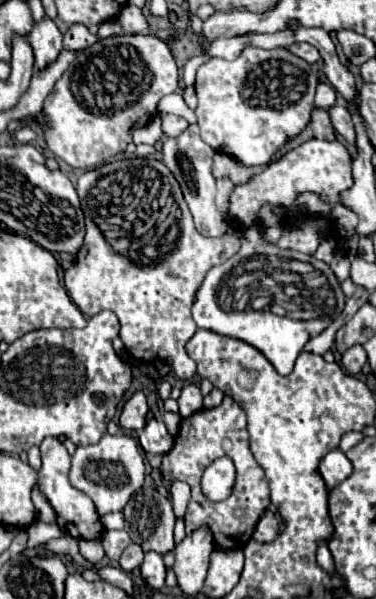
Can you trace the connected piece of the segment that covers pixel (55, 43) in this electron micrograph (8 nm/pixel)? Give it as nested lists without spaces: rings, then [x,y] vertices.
[[[48,16],[34,24],[34,28],[28,34],[28,40],[32,40],[32,48],[36,52],[36,70],[44,68],[44,64],[50,64],[60,54],[62,32]]]

